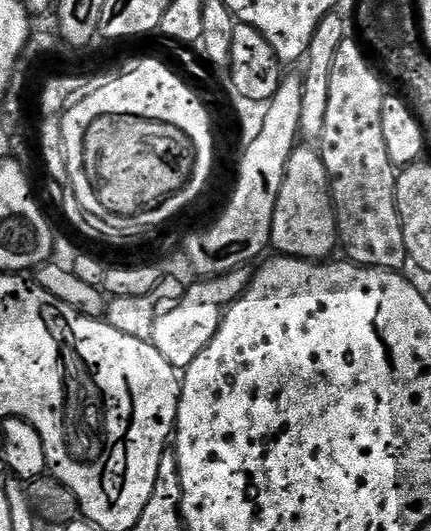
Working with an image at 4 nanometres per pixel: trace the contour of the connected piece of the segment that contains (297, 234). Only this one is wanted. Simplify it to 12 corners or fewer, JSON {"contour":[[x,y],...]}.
{"contour":[[316,147],[293,149],[271,244],[318,262],[338,251],[337,212]]}

